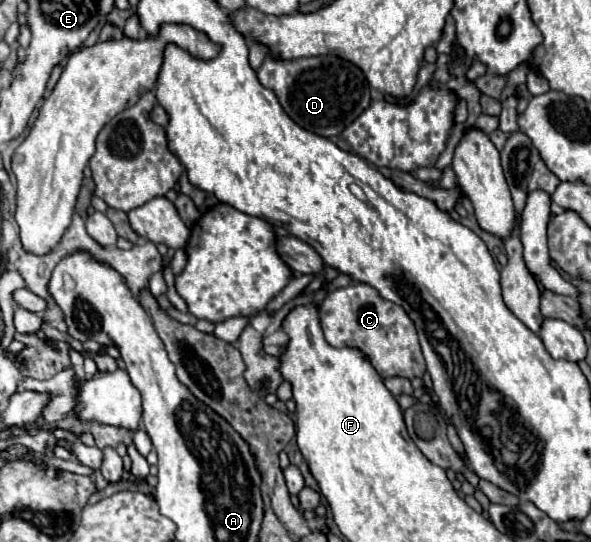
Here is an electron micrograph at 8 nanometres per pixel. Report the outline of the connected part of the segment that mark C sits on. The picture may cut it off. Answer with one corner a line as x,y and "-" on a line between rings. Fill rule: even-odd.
355,282
327,294
319,310
319,322
325,340
333,348
357,348
365,354
369,364
381,378
421,378
425,374
425,360
417,340
417,330
407,312
389,300
381,300
377,290
369,284

